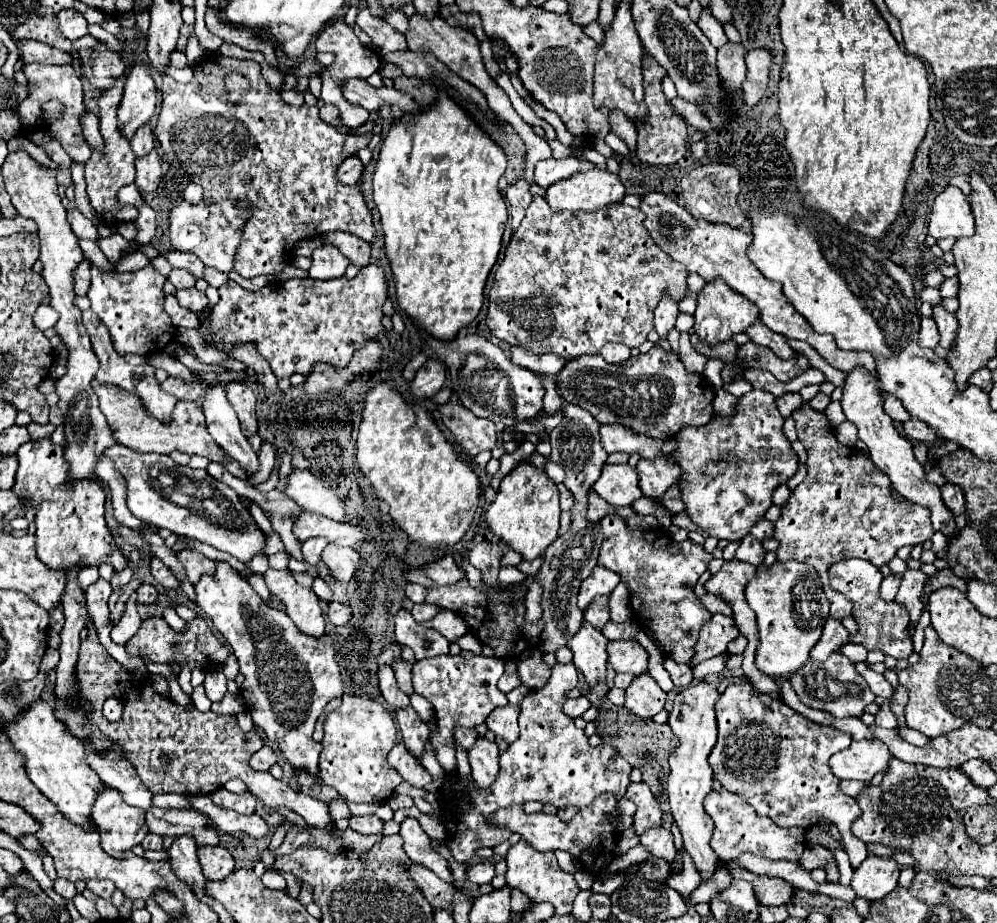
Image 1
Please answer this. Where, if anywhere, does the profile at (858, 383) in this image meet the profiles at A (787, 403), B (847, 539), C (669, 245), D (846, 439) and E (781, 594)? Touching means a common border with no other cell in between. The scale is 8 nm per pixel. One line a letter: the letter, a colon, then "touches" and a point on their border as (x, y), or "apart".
A: apart
B: touches (927, 508)
C: touches (864, 367)
D: touches (855, 427)
E: apart

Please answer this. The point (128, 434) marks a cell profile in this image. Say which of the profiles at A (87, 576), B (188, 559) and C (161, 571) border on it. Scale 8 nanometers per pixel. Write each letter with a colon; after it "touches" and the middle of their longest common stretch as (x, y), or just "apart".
A: apart
B: apart
C: apart

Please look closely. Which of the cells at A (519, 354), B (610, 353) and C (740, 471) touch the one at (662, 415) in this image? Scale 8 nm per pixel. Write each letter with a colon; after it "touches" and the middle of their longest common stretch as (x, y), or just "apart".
A: touches (560, 368)
B: touches (611, 362)
C: touches (692, 426)

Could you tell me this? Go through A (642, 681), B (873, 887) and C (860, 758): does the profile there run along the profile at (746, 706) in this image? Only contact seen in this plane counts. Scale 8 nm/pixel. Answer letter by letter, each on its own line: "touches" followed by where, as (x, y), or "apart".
A: apart
B: touches (862, 862)
C: touches (830, 758)

